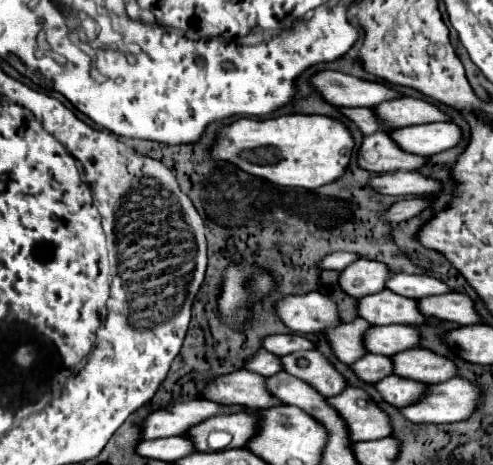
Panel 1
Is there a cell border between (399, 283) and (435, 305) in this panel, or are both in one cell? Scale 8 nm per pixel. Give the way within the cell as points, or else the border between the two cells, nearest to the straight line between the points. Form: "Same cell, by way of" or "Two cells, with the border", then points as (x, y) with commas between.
Two cells, with the border (416, 300), (418, 298), (430, 297), (433, 295), (447, 294), (451, 291)

